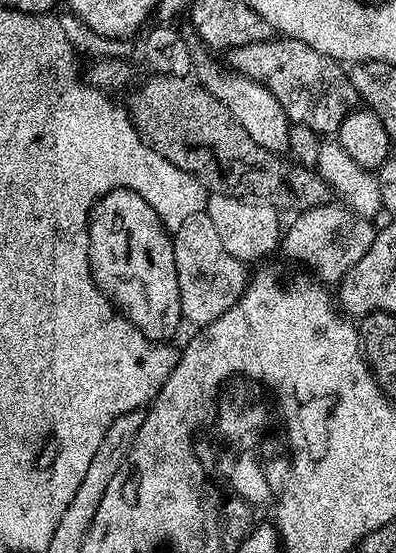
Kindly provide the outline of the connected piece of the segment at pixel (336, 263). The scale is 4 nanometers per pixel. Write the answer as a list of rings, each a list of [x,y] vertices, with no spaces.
[[[340,203],[319,205],[305,213],[295,214],[291,220],[283,230],[279,252],[305,265],[309,269],[307,272],[321,283],[339,283],[346,271],[350,271],[350,267],[354,267],[354,263],[358,263],[362,255],[370,251],[370,243],[374,243],[378,232],[377,226],[372,226],[373,222],[369,218],[352,212]]]

